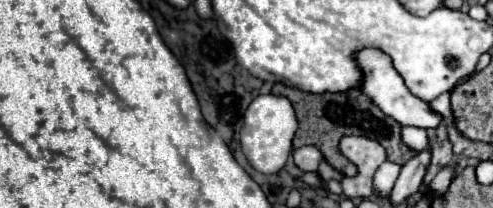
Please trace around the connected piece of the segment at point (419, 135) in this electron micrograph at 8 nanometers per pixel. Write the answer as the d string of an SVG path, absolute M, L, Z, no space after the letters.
M407 126L407 128L403 128L403 142L409 146L409 148L413 148L413 150L429 150L431 148L431 138L429 138L429 134L427 134L427 130L421 130L421 128L411 128L411 126Z

